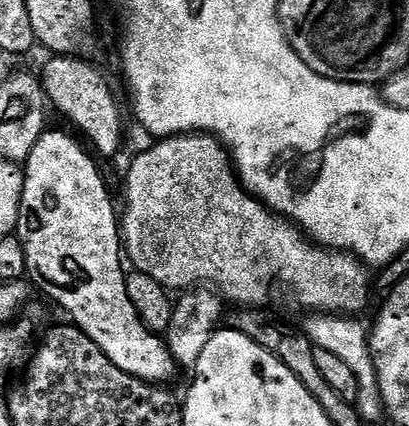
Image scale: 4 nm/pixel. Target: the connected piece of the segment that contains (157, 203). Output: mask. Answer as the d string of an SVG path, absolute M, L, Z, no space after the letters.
M173 135L156 143L159 143L156 147L141 152L127 171L127 208L121 211L121 247L134 270L153 277L153 281L166 289L195 289L206 285L228 304L235 303L231 305L243 309L266 308L271 290L278 283L307 313L351 317L366 305L371 291L368 268L346 251L332 251L309 241L291 220L260 203L239 182L232 170L230 154L214 135Z

